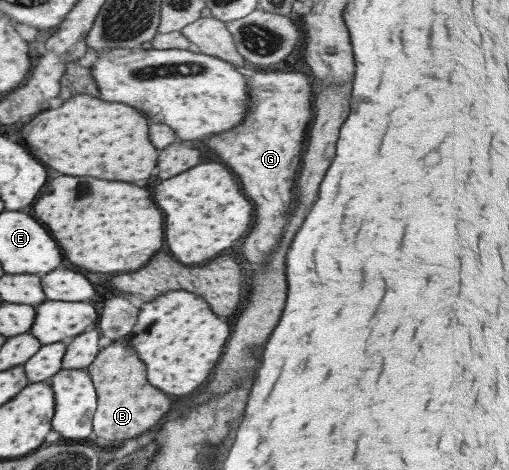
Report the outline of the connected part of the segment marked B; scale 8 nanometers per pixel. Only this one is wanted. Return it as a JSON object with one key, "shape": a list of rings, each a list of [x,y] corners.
{"shape":[[[120,338],[116,342],[104,342],[91,365],[85,369],[97,392],[97,409],[93,414],[93,439],[119,449],[130,439],[156,428],[158,420],[170,410],[172,400],[146,380],[146,368],[130,342]]]}

